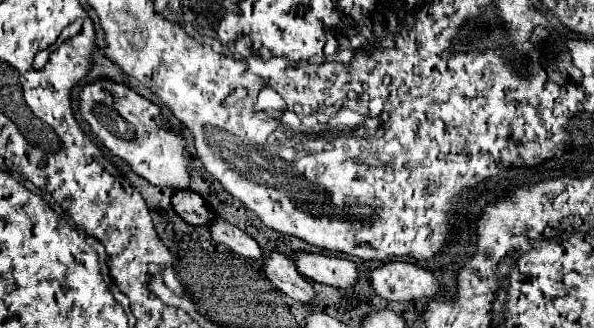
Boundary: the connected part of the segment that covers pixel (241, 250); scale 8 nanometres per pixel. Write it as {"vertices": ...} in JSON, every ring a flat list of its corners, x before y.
{"vertices":[[216,220,210,226,210,232,212,232,212,238,218,244,224,244,232,252,236,252,236,254,240,254,240,256,244,256,248,260,262,260,264,258,262,248,258,246,258,242,254,238,250,238,246,232,242,232,240,228,228,224,228,222]]}

